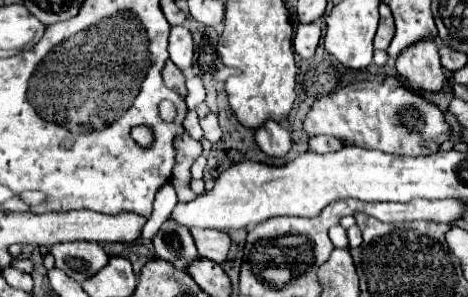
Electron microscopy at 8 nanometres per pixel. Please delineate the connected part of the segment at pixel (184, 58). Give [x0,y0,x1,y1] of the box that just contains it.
[168,27,194,69]

